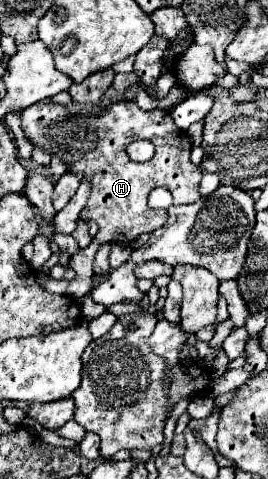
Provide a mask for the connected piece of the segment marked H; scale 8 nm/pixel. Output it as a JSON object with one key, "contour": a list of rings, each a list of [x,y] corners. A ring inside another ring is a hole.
{"contour":[[[40,101],[22,111],[22,129],[26,139],[44,147],[52,155],[60,155],[68,163],[68,171],[74,175],[80,177],[80,169],[84,169],[82,173],[92,183],[90,199],[80,217],[100,221],[100,229],[92,243],[68,261],[68,267],[76,271],[76,277],[70,281],[66,293],[74,299],[84,297],[84,293],[92,289],[92,259],[104,243],[132,243],[142,233],[152,233],[166,223],[166,211],[148,207],[148,193],[154,187],[166,187],[174,197],[174,205],[200,199],[198,185],[202,169],[190,161],[192,143],[186,131],[178,129],[172,117],[160,109],[144,111],[134,101],[118,101],[102,117],[82,117],[68,115],[64,105]],[[136,139],[150,139],[154,143],[156,153],[150,161],[130,161],[126,147]]]}

